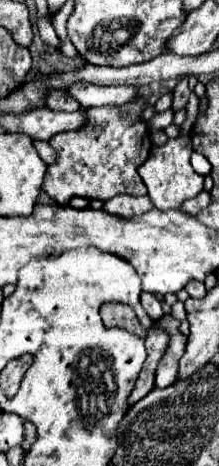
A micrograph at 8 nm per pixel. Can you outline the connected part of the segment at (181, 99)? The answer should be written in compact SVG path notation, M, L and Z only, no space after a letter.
M183 77L175 89L173 89L173 109L179 111L179 109L185 108L187 101L189 101L191 90L189 88L189 83L187 83L187 77Z

